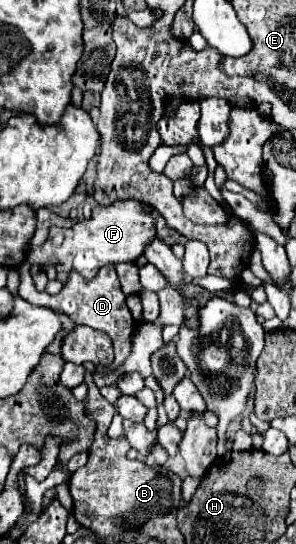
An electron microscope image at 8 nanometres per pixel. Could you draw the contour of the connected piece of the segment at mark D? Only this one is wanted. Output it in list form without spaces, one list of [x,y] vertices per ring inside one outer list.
[[[23,261],[19,267],[17,267],[17,273],[19,273],[19,295],[25,297],[29,303],[33,305],[43,305],[43,307],[51,307],[51,309],[57,309],[57,311],[63,311],[65,315],[69,315],[73,319],[73,323],[77,325],[89,325],[93,329],[99,329],[99,331],[105,331],[111,341],[113,341],[113,349],[115,349],[115,359],[113,363],[109,365],[97,365],[95,371],[103,373],[103,375],[109,375],[113,371],[117,371],[119,365],[125,363],[125,359],[129,357],[131,353],[131,343],[133,343],[133,335],[137,331],[135,327],[135,319],[129,311],[129,307],[125,305],[125,293],[121,291],[121,283],[119,283],[119,277],[115,273],[115,267],[113,265],[105,265],[101,267],[101,271],[91,279],[83,279],[81,275],[77,273],[69,273],[69,279],[63,287],[63,291],[59,295],[49,295],[49,293],[39,293],[33,285],[33,279],[29,275],[29,263]]]

